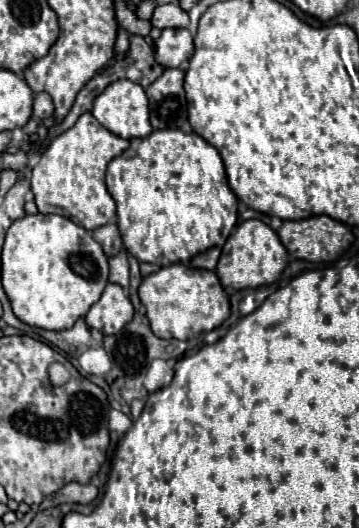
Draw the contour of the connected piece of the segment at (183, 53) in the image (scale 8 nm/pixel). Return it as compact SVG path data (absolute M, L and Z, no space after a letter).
M164 28L160 38L152 42L154 60L162 64L162 68L178 68L180 62L190 60L194 54L192 36L182 28Z

